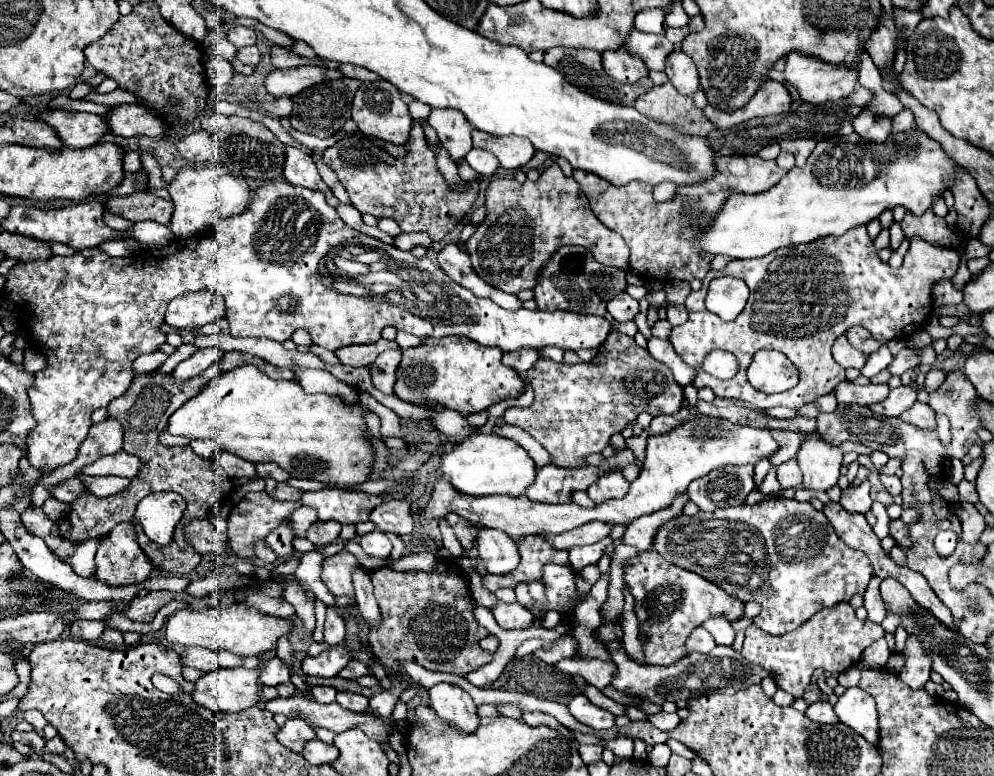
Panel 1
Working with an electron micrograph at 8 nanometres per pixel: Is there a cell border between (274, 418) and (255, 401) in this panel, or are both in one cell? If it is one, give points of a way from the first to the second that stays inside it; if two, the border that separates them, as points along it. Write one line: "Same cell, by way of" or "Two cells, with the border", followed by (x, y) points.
Same cell, by way of (264, 412)

